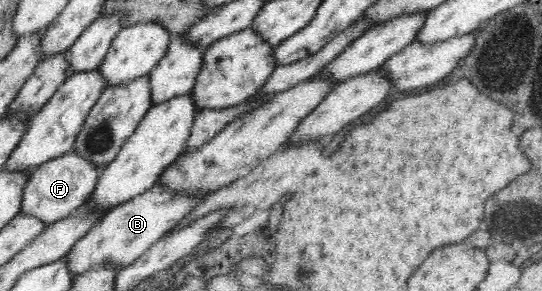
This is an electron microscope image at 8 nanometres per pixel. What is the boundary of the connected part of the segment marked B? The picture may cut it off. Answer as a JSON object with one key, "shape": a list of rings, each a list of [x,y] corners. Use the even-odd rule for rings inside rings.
{"shape":[[[155,184],[136,199],[112,209],[89,228],[65,254],[65,266],[75,275],[83,275],[98,267],[121,268],[130,266],[155,242],[172,231],[175,226],[206,196],[169,197],[163,188]]]}

